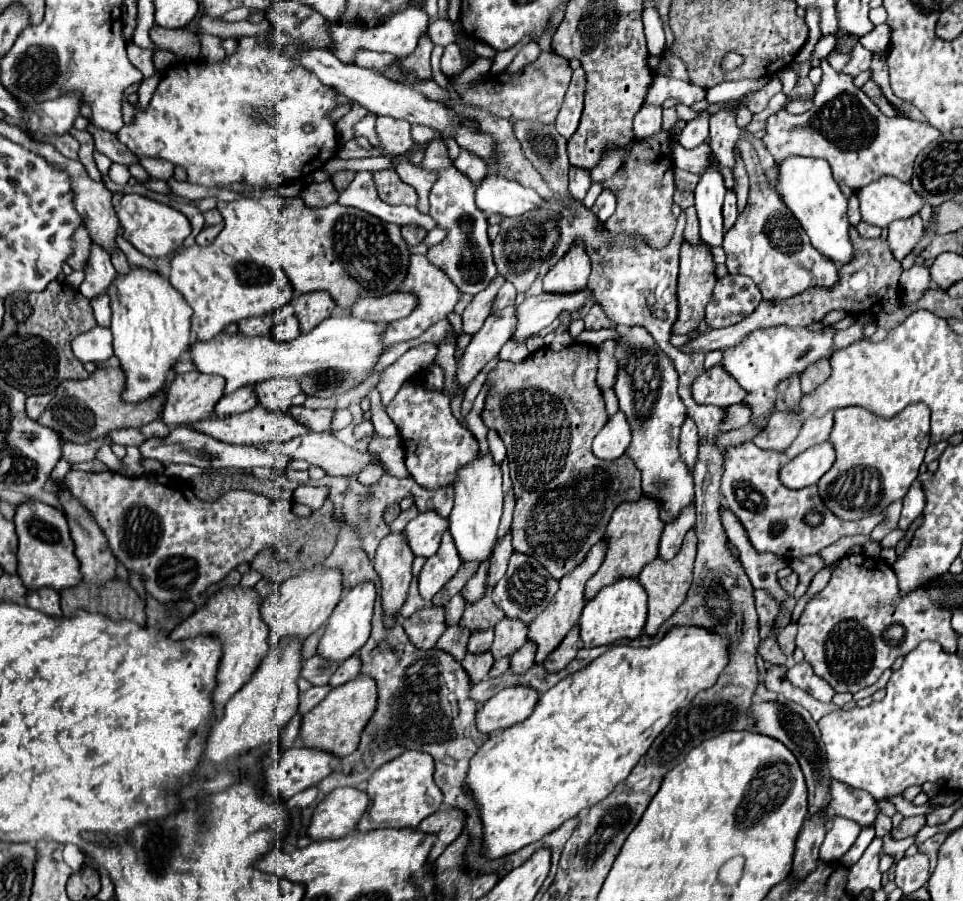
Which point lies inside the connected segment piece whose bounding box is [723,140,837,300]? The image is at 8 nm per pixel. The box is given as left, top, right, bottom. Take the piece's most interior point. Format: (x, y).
(767, 244)

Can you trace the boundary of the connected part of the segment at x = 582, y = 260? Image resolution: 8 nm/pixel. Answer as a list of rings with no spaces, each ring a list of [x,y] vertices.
[[[573,244],[569,252],[559,260],[543,278],[545,292],[577,292],[587,286],[591,272],[591,260],[583,244]]]

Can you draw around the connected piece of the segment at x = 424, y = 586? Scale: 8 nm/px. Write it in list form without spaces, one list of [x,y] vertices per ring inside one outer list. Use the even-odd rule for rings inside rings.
[[[445,532],[437,554],[427,558],[427,562],[419,574],[419,586],[421,586],[423,600],[431,602],[431,598],[443,588],[443,584],[447,584],[455,576],[459,566],[461,566],[459,552],[453,544],[451,534]]]

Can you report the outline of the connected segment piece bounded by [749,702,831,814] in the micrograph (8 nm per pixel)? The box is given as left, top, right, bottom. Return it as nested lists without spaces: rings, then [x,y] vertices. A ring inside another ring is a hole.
[[[753,702],[749,716],[755,720],[755,732],[781,740],[797,756],[809,788],[809,812],[813,814],[819,808],[827,808],[831,774],[827,772],[825,764],[825,748],[821,742],[821,732],[811,714],[795,702]]]

